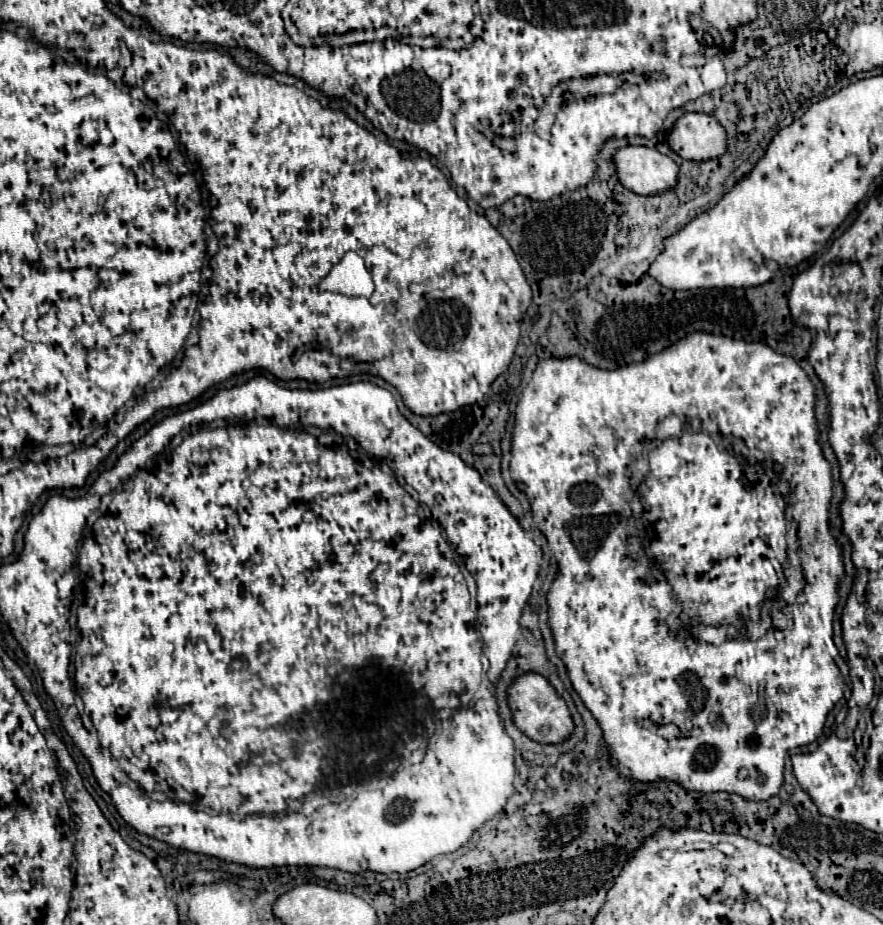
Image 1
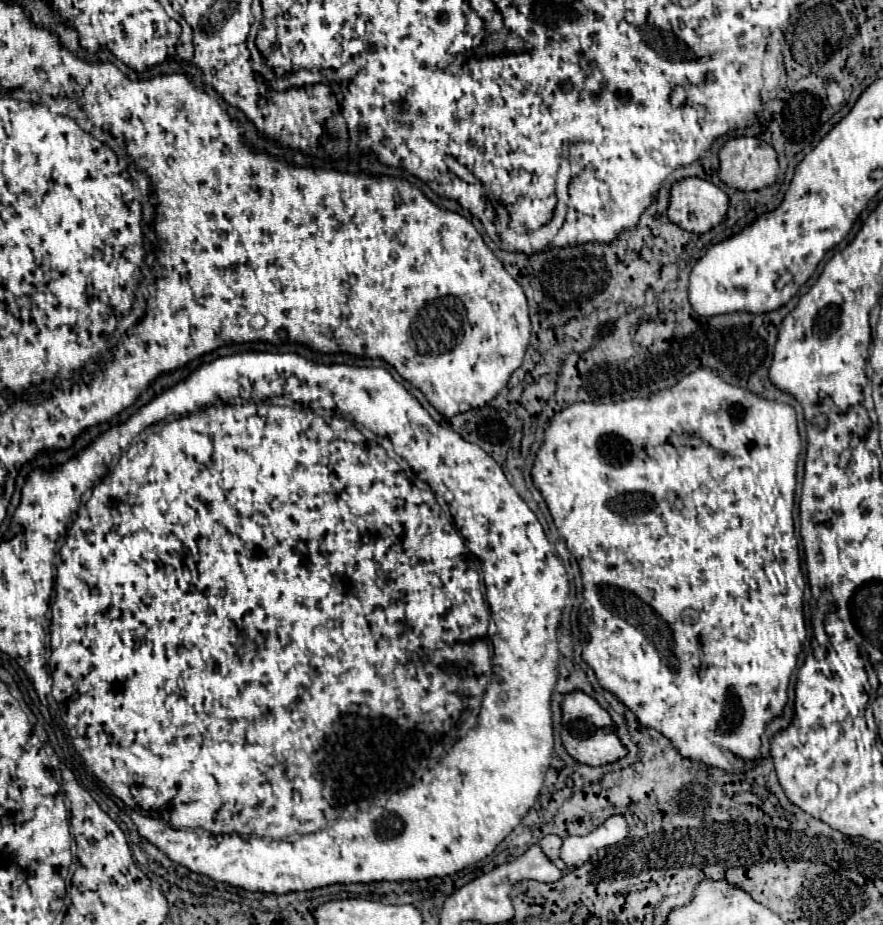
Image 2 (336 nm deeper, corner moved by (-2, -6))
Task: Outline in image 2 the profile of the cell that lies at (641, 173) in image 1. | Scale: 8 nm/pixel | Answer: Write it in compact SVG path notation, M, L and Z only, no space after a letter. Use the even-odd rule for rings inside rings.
M683 177L679 181L673 183L671 193L669 193L669 209L667 209L667 217L671 223L679 225L685 231L693 231L693 233L705 233L711 227L715 227L717 223L721 223L725 219L727 213L727 195L715 187L713 183L701 179L701 177Z

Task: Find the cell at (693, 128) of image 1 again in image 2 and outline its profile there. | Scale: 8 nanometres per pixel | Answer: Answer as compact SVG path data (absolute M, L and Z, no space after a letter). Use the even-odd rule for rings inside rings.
M733 137L727 139L719 149L719 179L735 189L741 191L755 191L767 185L773 185L777 179L777 153L771 145L759 141L757 137Z

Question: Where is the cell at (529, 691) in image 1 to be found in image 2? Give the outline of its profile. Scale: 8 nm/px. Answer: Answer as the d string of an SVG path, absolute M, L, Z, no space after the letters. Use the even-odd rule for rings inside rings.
M581 691L567 693L563 697L561 711L563 711L561 741L563 741L565 751L575 761L585 763L585 765L605 765L605 763L611 763L611 761L615 761L627 753L627 749L619 743L619 739L615 735L615 727L613 727L609 713L593 697L585 695Z

